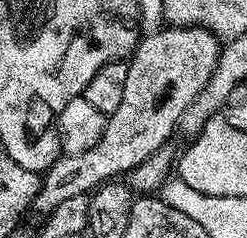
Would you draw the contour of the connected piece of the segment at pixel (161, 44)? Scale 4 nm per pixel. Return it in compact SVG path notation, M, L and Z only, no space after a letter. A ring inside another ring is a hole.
M174 25L160 27L152 34L141 36L140 44L132 53L128 61L126 71L126 88L122 94L122 103L118 111L107 114L104 122L104 134L90 151L73 157L61 155L55 163L43 174L40 182L40 190L34 202L35 212L47 215L51 209L58 207L58 203L66 203L66 199L74 199L83 193L91 194L101 185L113 180L123 178L132 170L138 168L146 159L154 155L160 148L167 146L172 140L172 132L175 134L180 127L183 113L192 103L195 97L207 87L209 79L219 63L222 42L208 29L197 25Z

